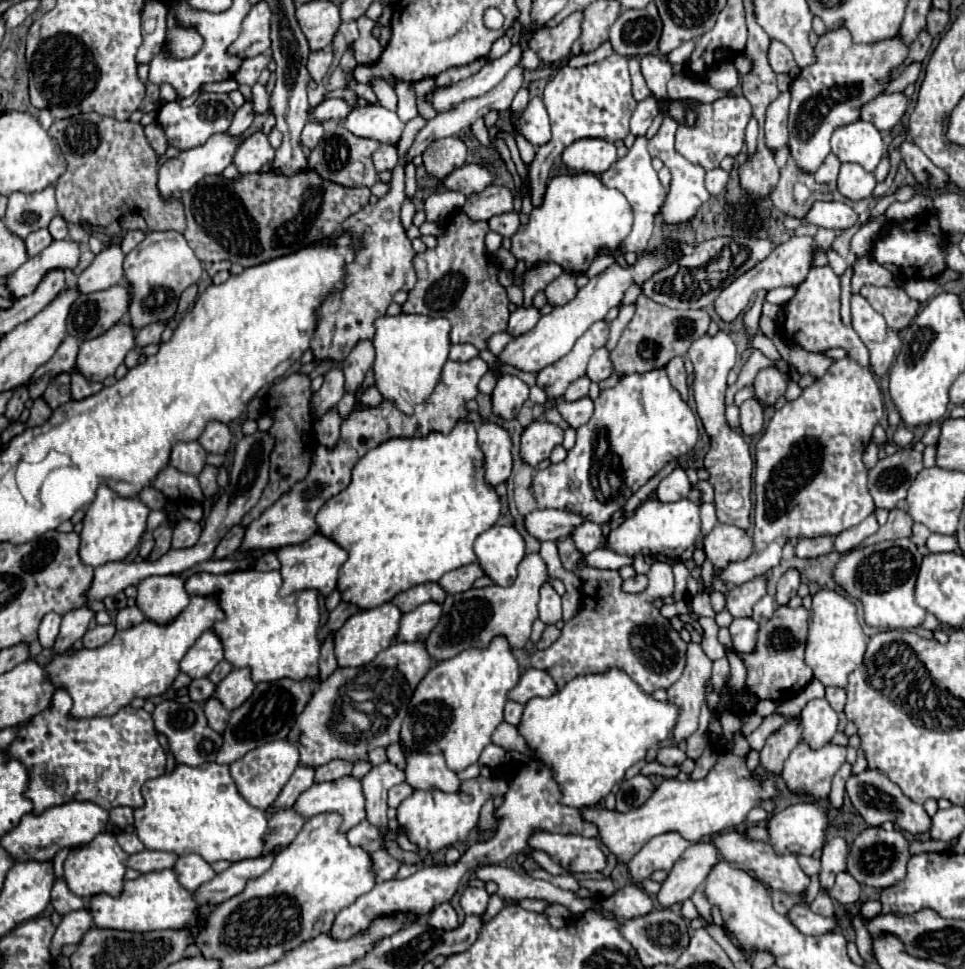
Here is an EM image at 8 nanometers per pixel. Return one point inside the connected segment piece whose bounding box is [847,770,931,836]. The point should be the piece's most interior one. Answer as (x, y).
(875, 797)

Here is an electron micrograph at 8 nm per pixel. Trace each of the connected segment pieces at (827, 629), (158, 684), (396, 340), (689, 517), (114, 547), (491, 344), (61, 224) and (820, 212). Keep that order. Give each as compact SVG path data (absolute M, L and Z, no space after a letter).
M819 590L813 596L813 608L809 616L809 632L805 642L805 662L811 666L813 676L823 686L847 686L847 676L863 662L865 634L857 620L853 602L833 590Z
M193 596L187 604L187 608L171 622L171 624L155 624L155 622L141 622L133 628L115 632L115 636L111 638L111 642L107 642L107 646L99 646L95 650L75 650L71 654L61 654L55 656L47 666L47 674L51 674L51 682L55 682L55 688L63 688L71 700L73 700L73 708L71 708L71 716L75 718L97 718L97 716L111 716L117 714L123 706L129 706L133 698L153 698L163 694L173 680L179 674L179 662L181 658L187 654L187 650L195 644L195 640L213 626L213 622L223 620L225 614L219 608L219 602L215 598L205 598L205 596Z
M419 314L381 316L375 320L375 386L385 400L391 400L403 414L411 416L413 408L425 402L439 382L441 368L449 354L451 324L445 318L429 318Z
M647 500L631 516L627 516L615 530L609 532L605 550L623 554L629 558L647 556L647 554L681 556L687 548L695 544L699 528L701 528L699 506L693 504L691 500L677 500L669 504L663 504L659 500Z
M99 486L97 498L87 508L83 518L83 530L81 530L81 546L79 546L79 558L87 566L101 566L107 562L123 560L141 540L141 534L145 532L145 520L149 516L149 508L141 500L131 498L119 498L109 486Z
M499 332L499 334L493 334L493 336L487 340L487 348L497 356L497 354L501 354L501 350L503 350L511 340L513 340L511 334Z
M55 216L53 220L51 220L51 224L49 224L49 232L51 232L51 236L55 238L55 240L63 240L63 238L67 238L67 222L61 218L61 216Z
M815 202L803 220L787 216L783 220L783 224L789 230L795 230L799 224L815 224L821 228L845 230L845 228L851 228L853 224L857 224L857 218L859 218L859 214L843 202Z

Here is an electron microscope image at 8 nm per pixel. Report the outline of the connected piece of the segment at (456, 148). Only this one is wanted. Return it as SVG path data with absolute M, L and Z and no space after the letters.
M443 138L435 140L425 152L423 152L423 166L429 176L443 182L451 170L465 164L467 158L467 146L461 138Z

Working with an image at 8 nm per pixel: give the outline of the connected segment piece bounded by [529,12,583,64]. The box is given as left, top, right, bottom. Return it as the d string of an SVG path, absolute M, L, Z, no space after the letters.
M573 12L559 26L545 28L535 34L529 46L543 64L555 64L569 56L573 42L581 34L581 18L583 18L581 12Z

